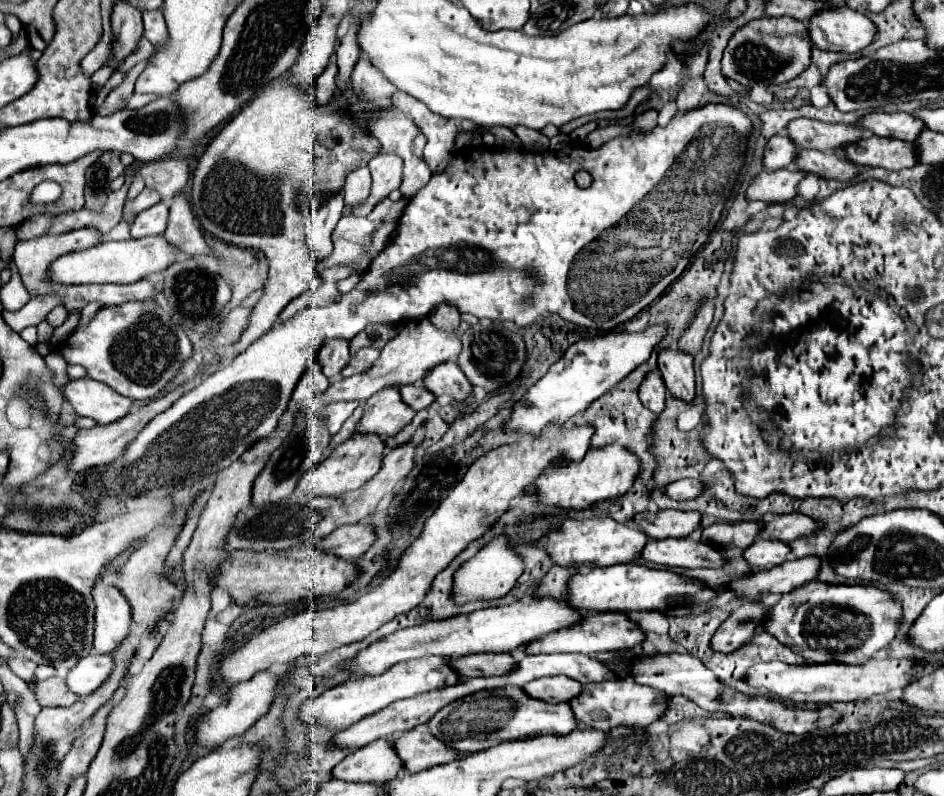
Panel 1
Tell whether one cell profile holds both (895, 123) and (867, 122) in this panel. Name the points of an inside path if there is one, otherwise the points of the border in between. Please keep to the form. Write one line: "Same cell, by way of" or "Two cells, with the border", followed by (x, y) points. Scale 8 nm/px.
Same cell, by way of (881, 119)

